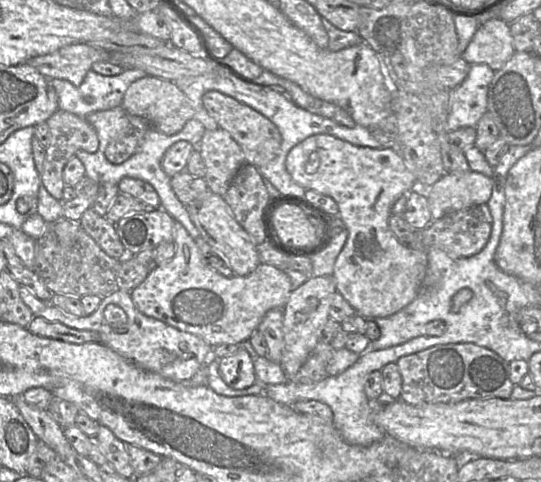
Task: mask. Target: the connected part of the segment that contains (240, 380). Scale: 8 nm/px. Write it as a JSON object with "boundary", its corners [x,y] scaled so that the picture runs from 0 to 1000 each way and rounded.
{"boundary":[[[444,722],[431,737],[403,747],[407,782],[431,807],[458,805],[473,793],[468,749],[460,730]]]}

